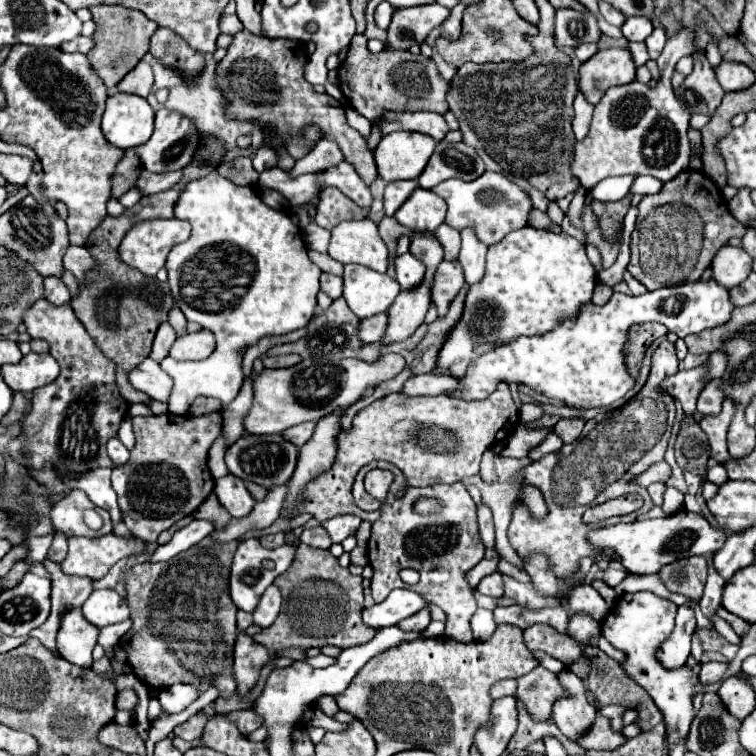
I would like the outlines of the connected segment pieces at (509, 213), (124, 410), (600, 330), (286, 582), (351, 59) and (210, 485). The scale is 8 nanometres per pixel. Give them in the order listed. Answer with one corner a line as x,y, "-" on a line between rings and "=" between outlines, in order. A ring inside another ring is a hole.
486,171
482,177
478,177
476,181
470,181
470,183
464,183
460,179
444,181
440,185
436,185
436,189
432,189
432,191
436,195
440,195
448,205
444,223
458,231
462,231
466,227
474,229
476,237
488,247
498,243
500,239
504,239
510,231
526,227
530,211
534,207
530,197
516,183
512,183
506,175
494,173
494,171
=
38,299
34,305
30,305
24,311
24,325
34,339
44,339
50,345
50,355
60,365
60,375
50,385
44,385
40,389
32,391
32,411
22,421
22,431
16,437
16,441
8,443
8,453
18,465
32,465
40,467
42,463
52,463
62,475
68,473
84,473
88,469
112,465
108,453
106,453
106,441
118,433
118,427
122,419
128,415
128,403
120,397
116,381
114,381
114,363
102,355
94,339
88,335
80,319
74,315
70,305
54,307
48,305
48,301
=
714,279
682,283
676,287
662,287
640,297
614,293
610,301
602,307
588,301
586,305
582,305
576,317
562,319
552,331
532,337
516,337
476,357
468,365
464,377
458,379
458,391
448,393
448,397
480,401
490,397
490,393
496,389
496,381
508,381
530,385
534,391
546,397
554,397
566,403
568,407
606,407
622,399
634,387
634,379
628,377
628,373
624,371
622,355
624,337
630,325
658,321
666,325
668,331
684,339
690,333
700,333
704,329
728,323
732,309
734,305
730,301
728,289
718,285
=
300,543
292,565
284,575
276,577
274,585
282,593
282,611
270,627
252,637
270,653
280,653
290,647
310,649
324,645
348,649
368,643
376,635
376,629
368,629
360,617
364,609
362,577
340,567
330,551
312,549
310,545
=
354,35
348,55
338,69
338,87
362,117
372,123
368,137
368,147
374,151
382,139
378,121
386,111
434,111
444,115
448,111
446,93
450,81
444,81
430,57
414,55
404,49
386,47
380,53
368,51
368,39
364,35
=
148,415
132,417
132,425
136,445
130,451
130,461
114,467
112,487
130,533
144,541
156,541
162,531
194,513
214,491
214,477
208,471
208,449
222,431
222,415

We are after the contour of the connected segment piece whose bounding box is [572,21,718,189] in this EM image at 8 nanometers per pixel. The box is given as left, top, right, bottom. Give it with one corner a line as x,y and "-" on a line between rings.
698,21
682,27
674,37
666,41
664,51
656,59
662,71
662,79
656,87
650,89
648,85
634,81
632,85
610,89
602,97
600,105
594,107
594,119
588,135
578,141
574,149
572,171
586,189
592,189
602,179
616,175
638,173
652,175
660,181
670,181
678,173
686,171
690,161
690,141
686,137
690,111
684,111
678,103
670,85
670,77
678,59
706,51
708,43
712,41
718,43
718,37
712,35
708,27
700,25

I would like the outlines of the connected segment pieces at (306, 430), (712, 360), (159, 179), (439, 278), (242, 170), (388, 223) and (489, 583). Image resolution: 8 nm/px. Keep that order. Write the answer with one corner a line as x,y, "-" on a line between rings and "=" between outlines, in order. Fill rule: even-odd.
314,421
300,423
300,425
296,425
296,427
288,429
288,431
284,431
284,437
288,437
288,441
296,443
298,447
302,447
302,445
312,437
312,433
314,433
314,425
316,425
=
712,353
708,357
708,373
706,373
706,383
712,381
712,379
718,379
724,375
724,369
726,369
726,357
724,353
=
142,171
136,179
134,189
138,189
140,195
152,195
152,193
160,193
164,189
170,189
172,185
176,185
176,181
180,181
180,171
168,173
168,175
156,175
156,173
=
442,261
438,265
436,277
434,277
434,303
438,307
438,315
444,317
448,313
448,305
454,301
458,291
464,285
464,273
460,269
458,261
=
238,157
234,161
224,161
220,169
216,169
222,177
238,183
238,185
256,185
258,183
258,173
252,167
252,161
248,157
=
384,217
384,219
378,223
378,229
380,229
380,237
384,239
384,243
386,243
388,249
390,249
390,255
396,253
396,239
398,239
398,237
402,237
402,235
410,237
410,235
412,235
412,229
400,225
394,217
=
495,571
492,573
492,575
484,577
476,589
478,589
482,595
490,595
490,597
501,597
504,592
502,575
498,571

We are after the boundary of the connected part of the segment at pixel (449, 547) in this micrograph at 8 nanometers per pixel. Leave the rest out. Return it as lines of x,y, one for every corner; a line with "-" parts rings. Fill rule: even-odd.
385,461
372,462
364,466
354,481
354,501
364,511
380,511
380,519
372,525
372,537
368,541
368,561
374,569
372,577
372,595
376,603
382,603
392,589
410,589
400,579
400,571
410,567
420,573
420,595
438,607
448,615
446,619
446,637
458,639
458,641
472,641
472,629
470,619
476,613
476,601
472,595
470,585
466,583
466,573
484,559
484,543
478,533
478,521
476,521
476,503
468,495
466,487
456,483
436,484
420,489
406,489
406,495
402,499
396,497
396,491
404,485
404,475
398,473
396,466
-
373,468
389,470
394,474
394,483
390,485
388,497
384,501
374,499
364,489
364,475
-
422,497
438,497
442,501
442,509
434,513
418,513
414,509
414,503

